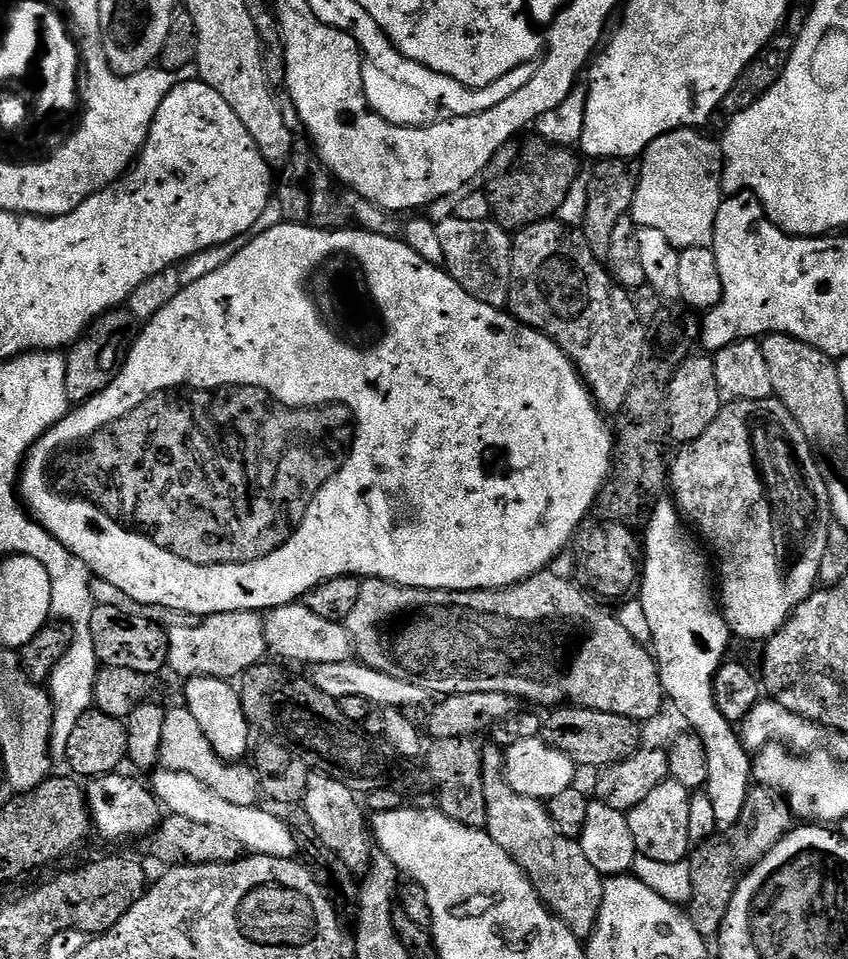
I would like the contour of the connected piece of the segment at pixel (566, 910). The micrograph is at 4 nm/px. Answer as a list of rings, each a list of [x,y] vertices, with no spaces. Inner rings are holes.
[[[488,746],[483,749],[483,754],[488,836],[510,854],[512,861],[527,874],[541,902],[571,928],[573,934],[581,938],[591,936],[602,906],[605,877],[586,862],[586,854],[582,854],[573,837],[563,836],[556,829],[541,801],[518,794],[504,780],[501,749]]]

